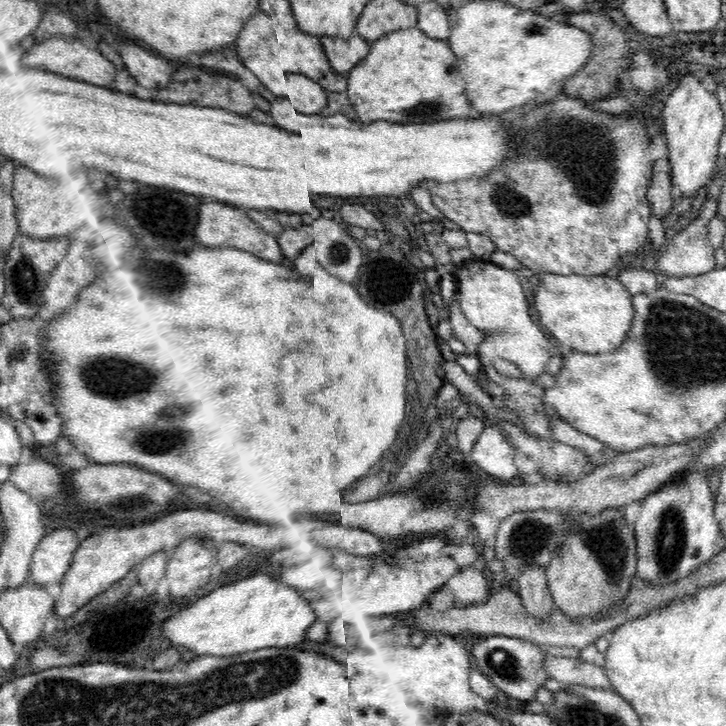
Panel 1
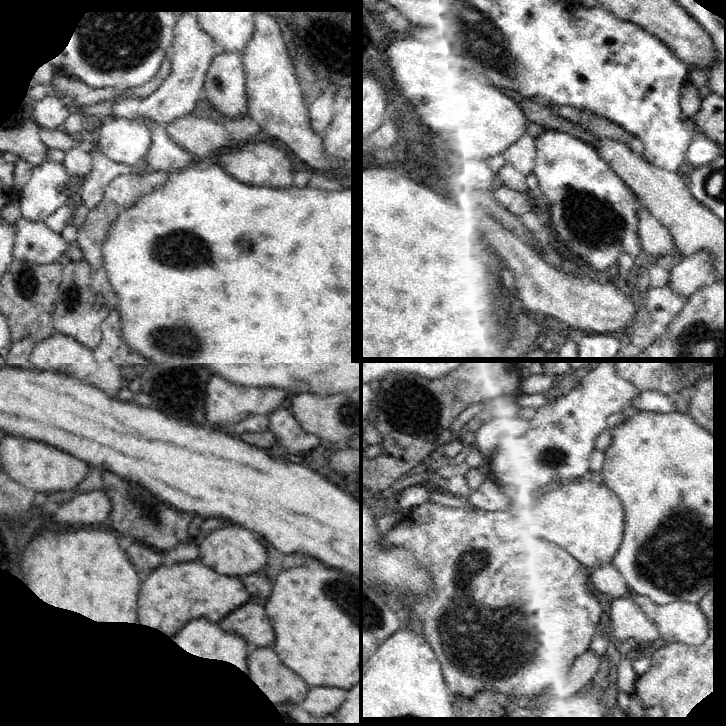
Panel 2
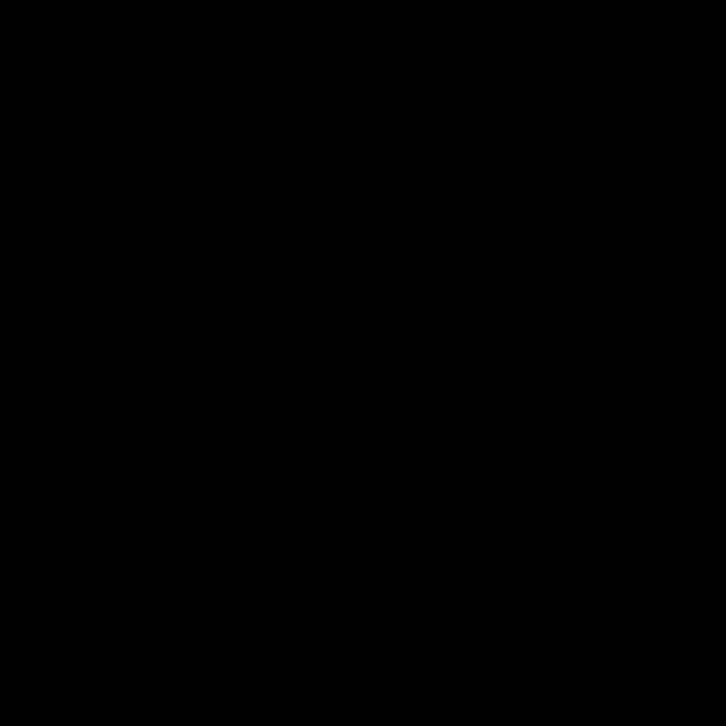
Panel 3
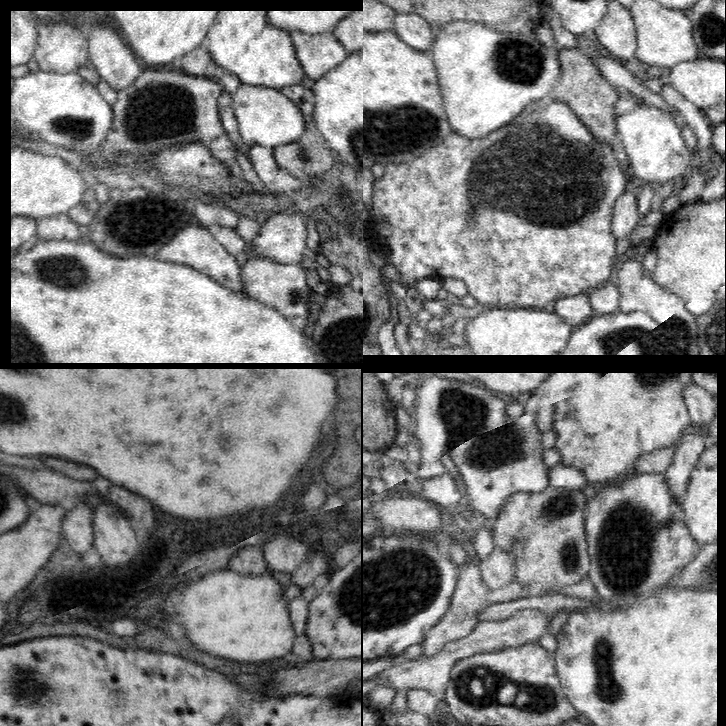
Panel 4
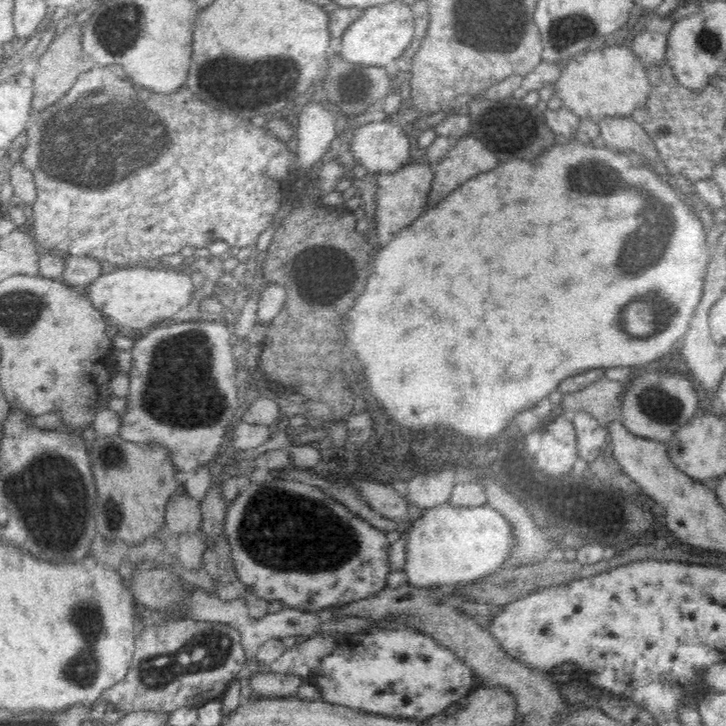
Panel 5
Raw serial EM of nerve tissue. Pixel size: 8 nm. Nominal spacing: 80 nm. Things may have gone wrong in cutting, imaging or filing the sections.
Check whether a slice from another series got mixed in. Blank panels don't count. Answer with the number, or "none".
none

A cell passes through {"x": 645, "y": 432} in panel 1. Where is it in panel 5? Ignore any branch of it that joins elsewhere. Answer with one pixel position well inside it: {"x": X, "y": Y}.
{"x": 54, "y": 357}

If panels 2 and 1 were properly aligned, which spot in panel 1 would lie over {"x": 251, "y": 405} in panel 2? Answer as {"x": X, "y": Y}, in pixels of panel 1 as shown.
{"x": 255, "y": 237}

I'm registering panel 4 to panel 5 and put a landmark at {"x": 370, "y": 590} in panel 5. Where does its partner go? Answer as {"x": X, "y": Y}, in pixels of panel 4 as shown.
{"x": 327, "y": 651}

